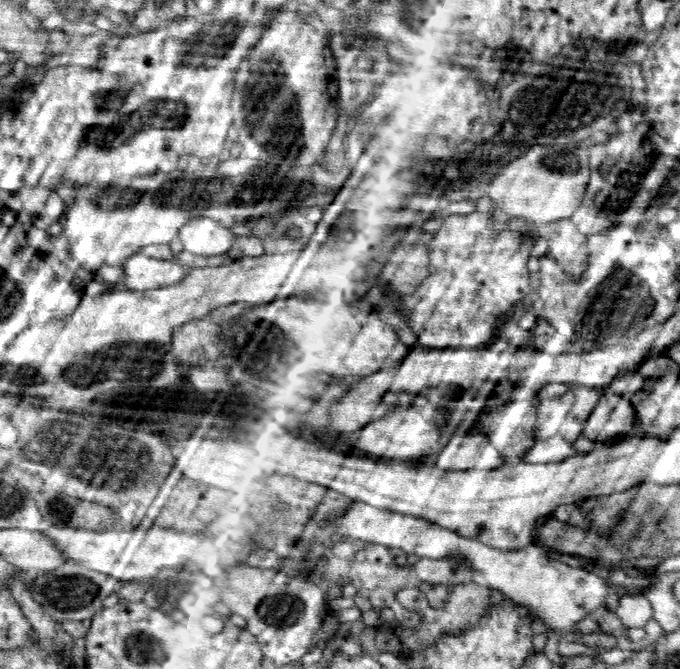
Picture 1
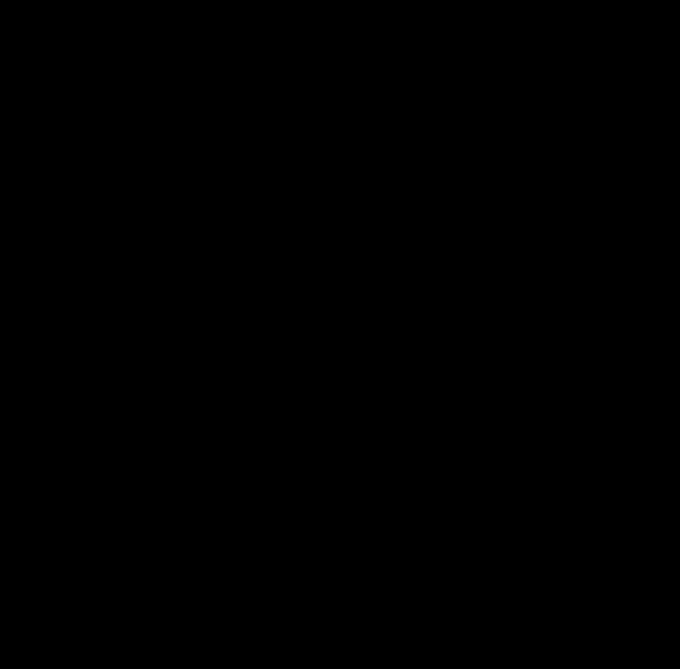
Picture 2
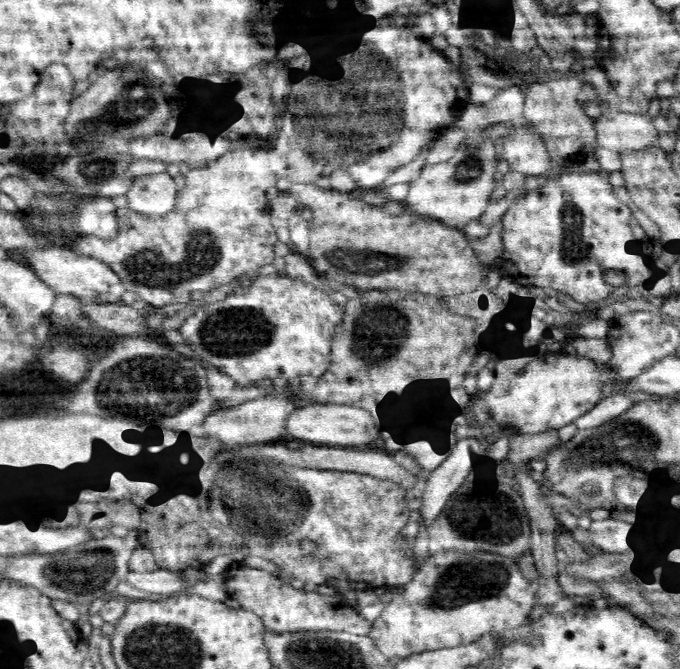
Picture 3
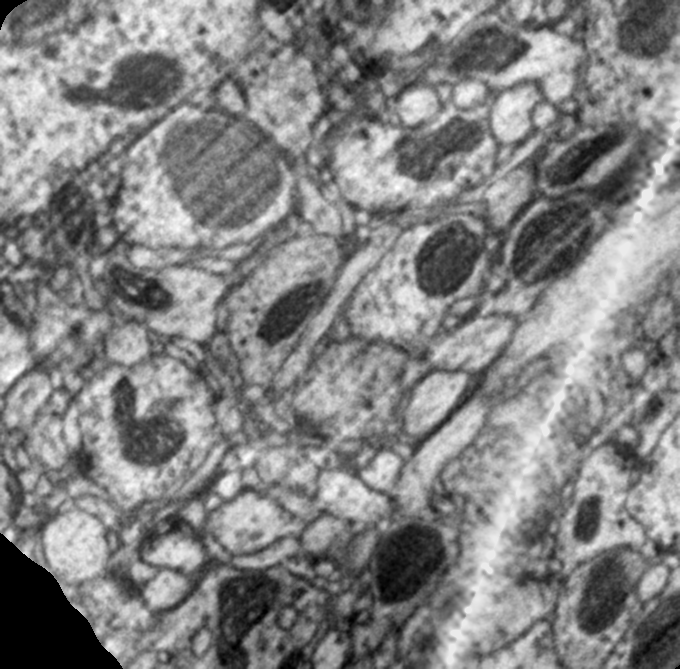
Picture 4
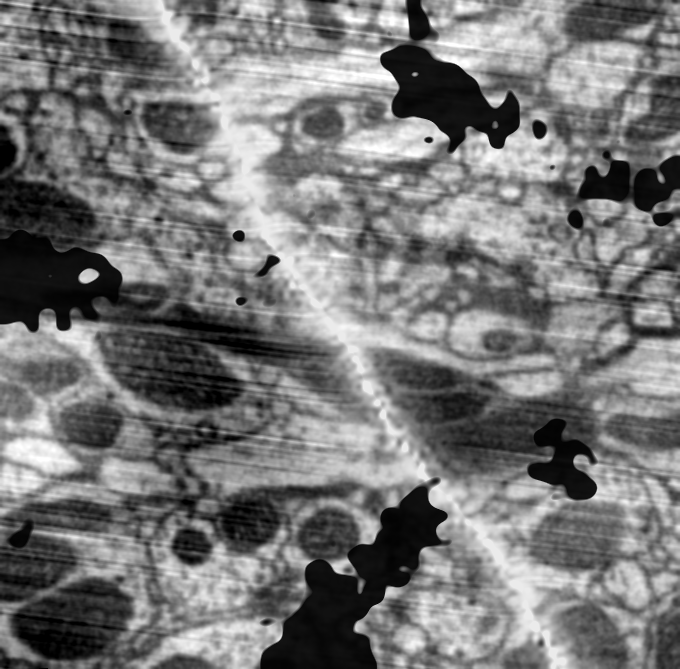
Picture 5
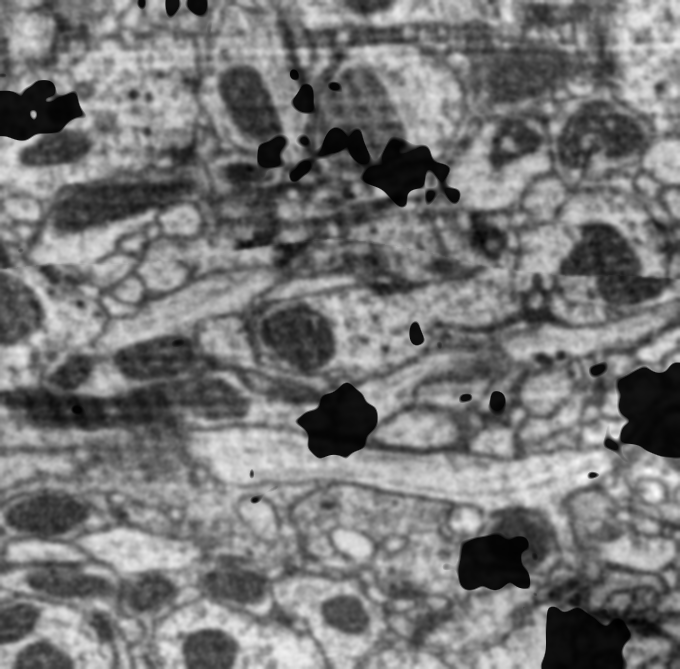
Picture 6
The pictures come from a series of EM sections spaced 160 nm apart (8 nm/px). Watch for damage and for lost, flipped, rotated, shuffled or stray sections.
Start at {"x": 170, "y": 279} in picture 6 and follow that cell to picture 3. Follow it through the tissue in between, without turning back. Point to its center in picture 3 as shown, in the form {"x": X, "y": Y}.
{"x": 91, "y": 282}

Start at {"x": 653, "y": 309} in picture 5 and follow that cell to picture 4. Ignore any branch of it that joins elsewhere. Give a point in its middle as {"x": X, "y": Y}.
{"x": 248, "y": 523}

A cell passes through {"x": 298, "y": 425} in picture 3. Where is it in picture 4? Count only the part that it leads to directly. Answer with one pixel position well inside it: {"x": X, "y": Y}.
{"x": 432, "y": 399}

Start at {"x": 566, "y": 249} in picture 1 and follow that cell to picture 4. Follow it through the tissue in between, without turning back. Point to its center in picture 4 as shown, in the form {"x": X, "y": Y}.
{"x": 127, "y": 345}

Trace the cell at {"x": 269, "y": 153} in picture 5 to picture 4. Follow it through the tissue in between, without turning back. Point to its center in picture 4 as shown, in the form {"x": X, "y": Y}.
{"x": 418, "y": 105}

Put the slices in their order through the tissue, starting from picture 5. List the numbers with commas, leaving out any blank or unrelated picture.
5, 1, 6, 4, 3

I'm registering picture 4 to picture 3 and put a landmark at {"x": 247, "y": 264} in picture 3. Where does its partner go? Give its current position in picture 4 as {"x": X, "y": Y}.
{"x": 402, "y": 216}

